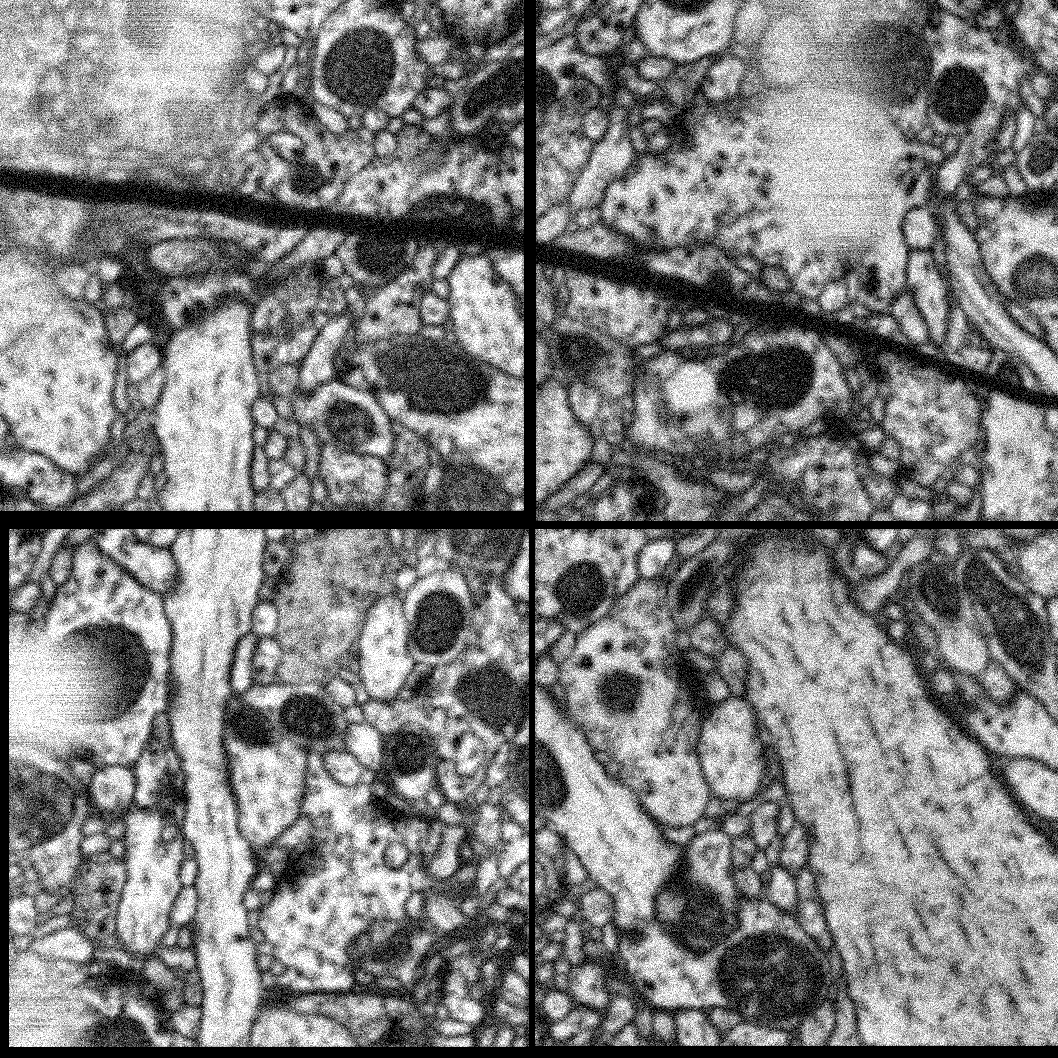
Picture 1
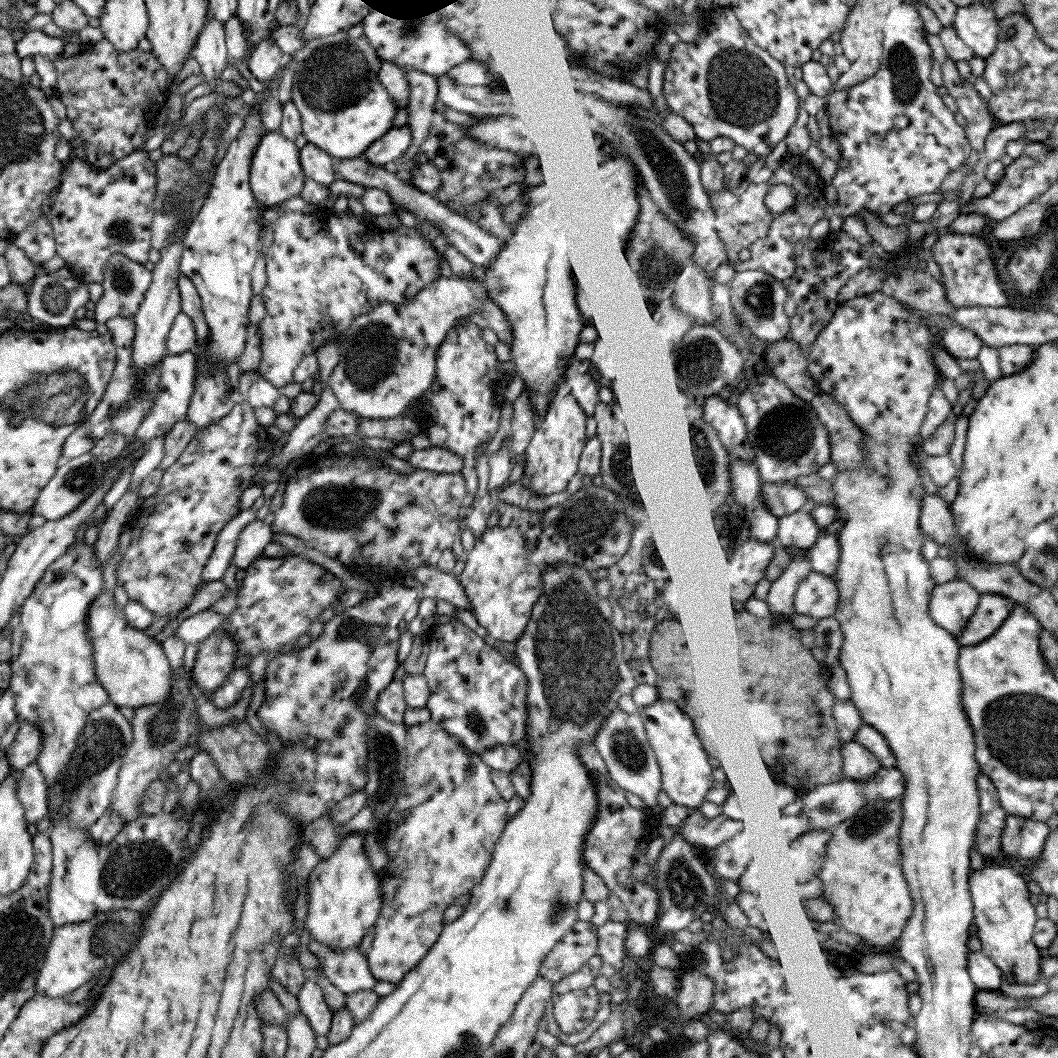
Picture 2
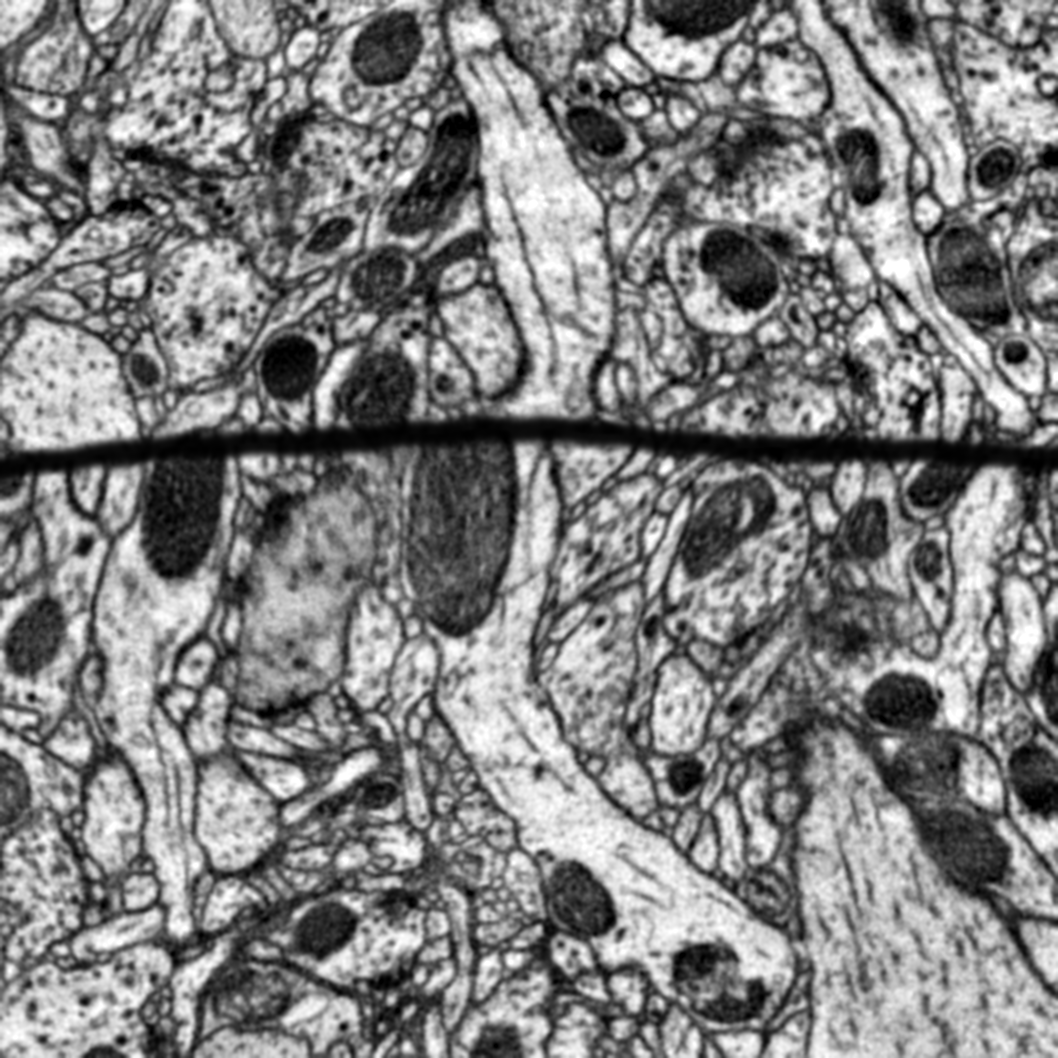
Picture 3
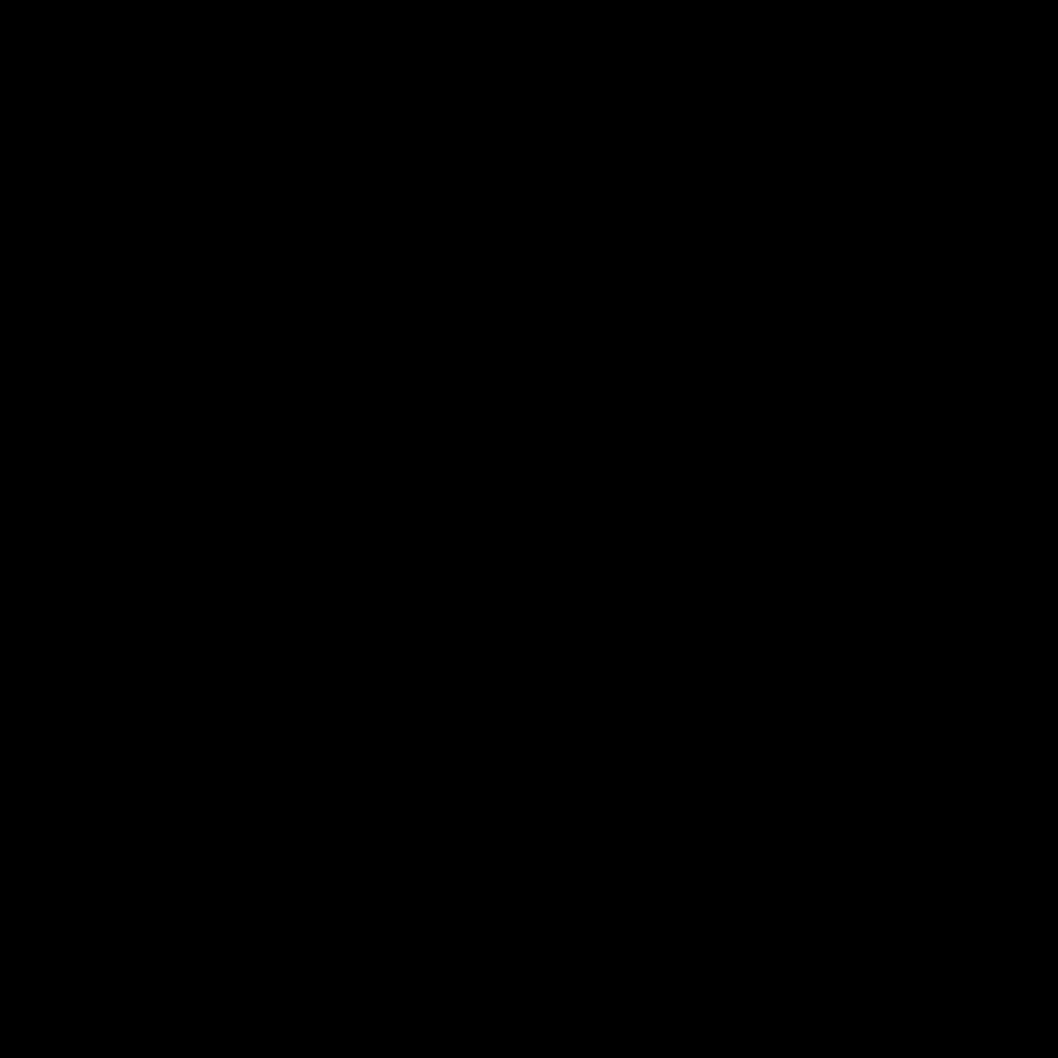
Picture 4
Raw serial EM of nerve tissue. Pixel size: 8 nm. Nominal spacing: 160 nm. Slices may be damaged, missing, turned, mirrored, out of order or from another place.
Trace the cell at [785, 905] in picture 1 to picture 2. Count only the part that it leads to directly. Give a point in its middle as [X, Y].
[302, 1042]

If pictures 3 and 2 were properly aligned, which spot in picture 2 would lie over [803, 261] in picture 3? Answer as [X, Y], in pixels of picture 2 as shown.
[316, 351]

